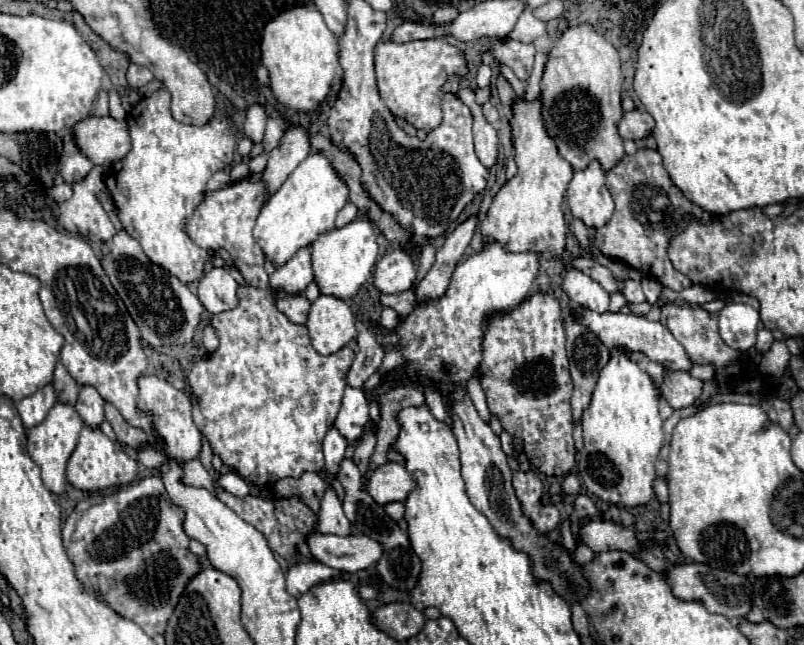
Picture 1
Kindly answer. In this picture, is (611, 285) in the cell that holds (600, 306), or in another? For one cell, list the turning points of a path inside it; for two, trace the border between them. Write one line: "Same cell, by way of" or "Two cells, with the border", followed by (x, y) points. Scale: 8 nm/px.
Two cells, with the border (569, 266), (574, 266), (592, 277), (609, 295)

